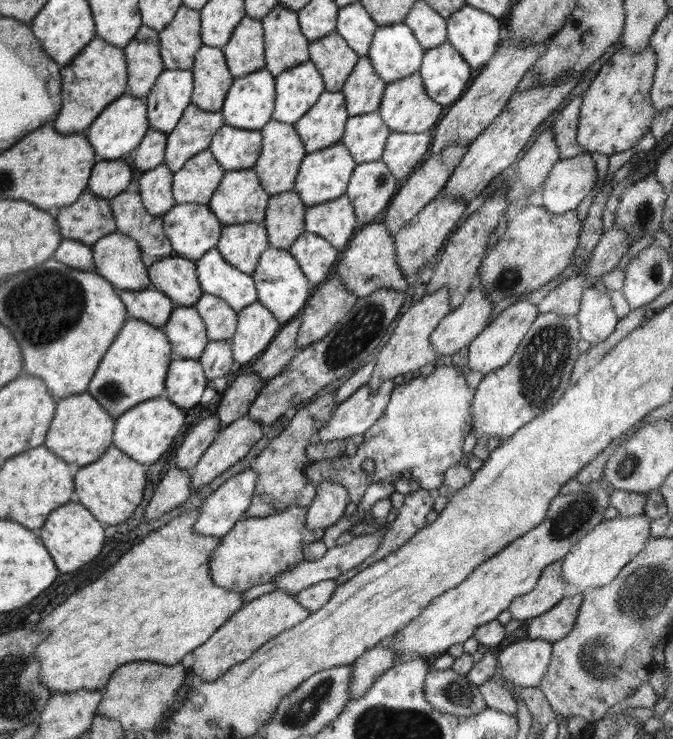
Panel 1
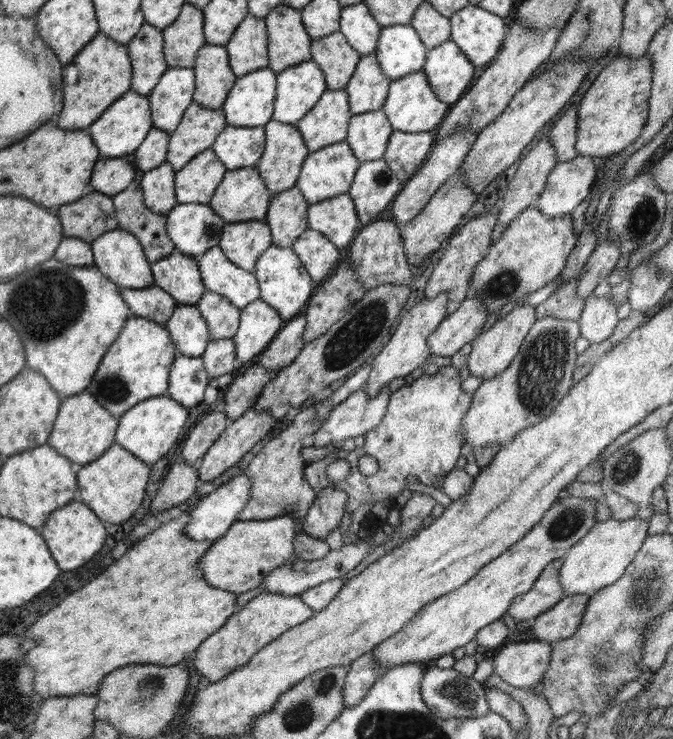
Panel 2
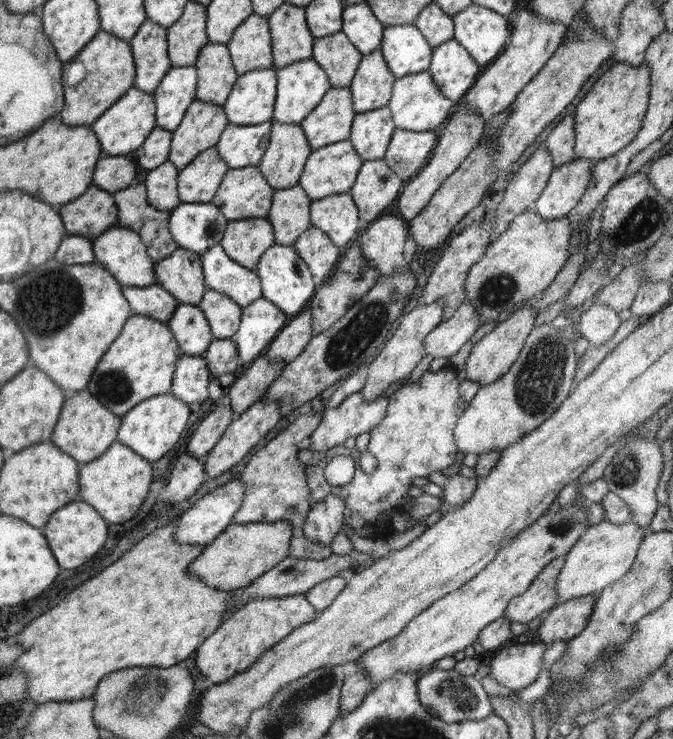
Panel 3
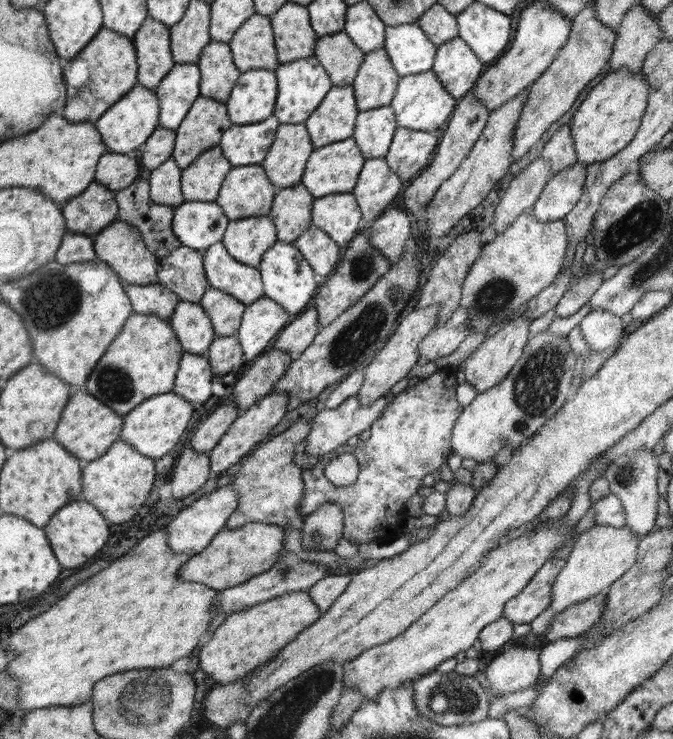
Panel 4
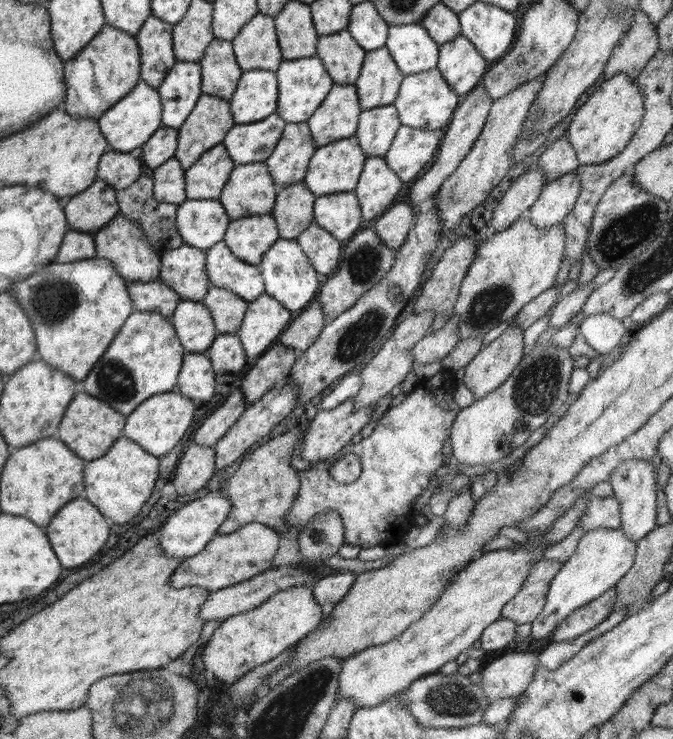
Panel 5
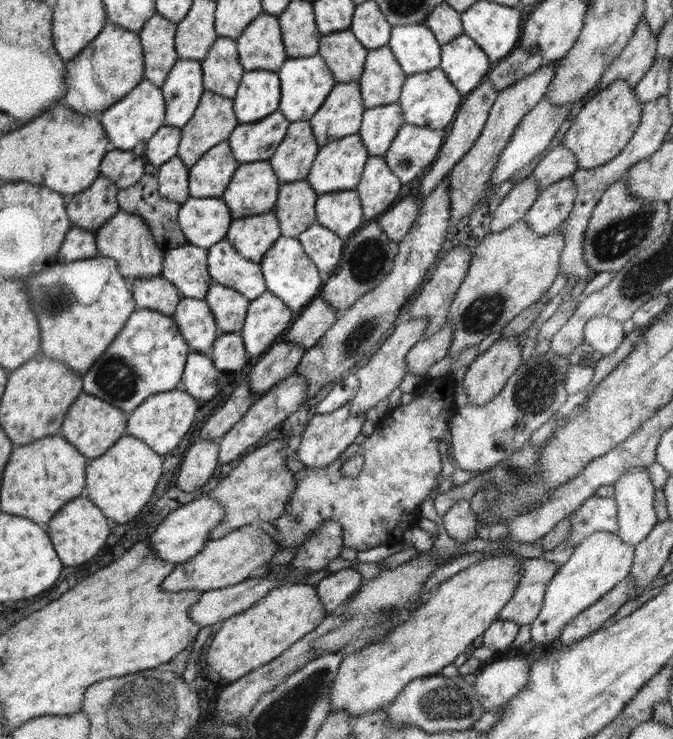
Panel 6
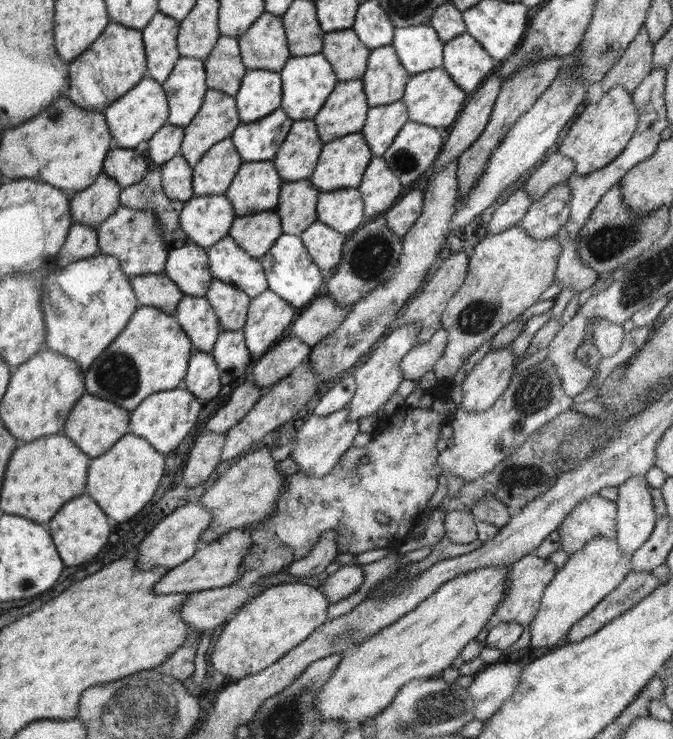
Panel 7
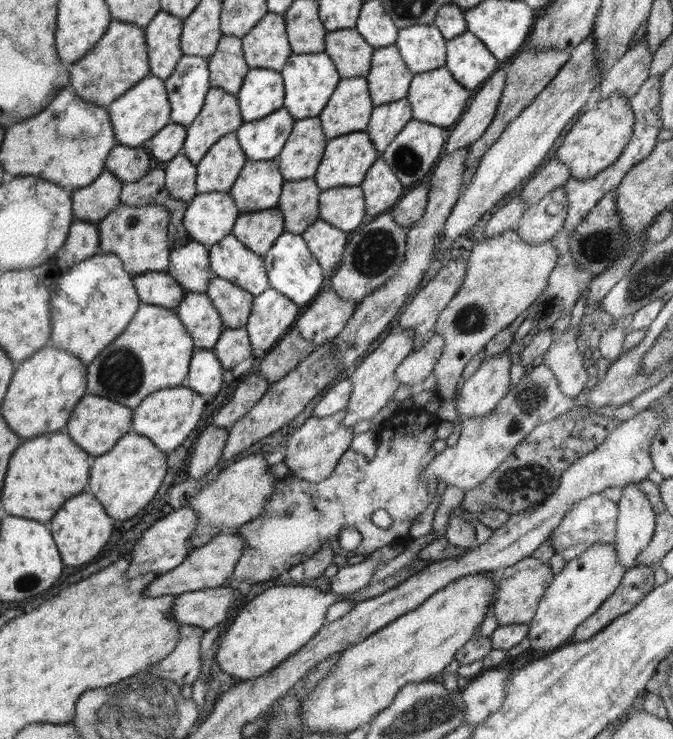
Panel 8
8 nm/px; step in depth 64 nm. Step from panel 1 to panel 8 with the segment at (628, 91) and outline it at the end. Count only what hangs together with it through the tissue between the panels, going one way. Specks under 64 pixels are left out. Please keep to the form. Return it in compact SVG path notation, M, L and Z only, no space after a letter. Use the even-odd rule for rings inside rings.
M619 92L600 99L594 110L578 118L578 122L564 136L563 145L556 151L558 157L568 168L572 177L578 180L596 176L608 168L622 154L634 131L634 114L630 112L629 101Z

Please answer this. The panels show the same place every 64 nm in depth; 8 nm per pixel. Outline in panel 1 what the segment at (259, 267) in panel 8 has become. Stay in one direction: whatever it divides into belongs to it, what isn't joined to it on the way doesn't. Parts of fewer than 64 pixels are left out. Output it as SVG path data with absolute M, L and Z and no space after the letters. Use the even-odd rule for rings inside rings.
M216 247L195 262L197 277L204 293L218 296L240 312L257 301L257 288L251 275L225 262Z

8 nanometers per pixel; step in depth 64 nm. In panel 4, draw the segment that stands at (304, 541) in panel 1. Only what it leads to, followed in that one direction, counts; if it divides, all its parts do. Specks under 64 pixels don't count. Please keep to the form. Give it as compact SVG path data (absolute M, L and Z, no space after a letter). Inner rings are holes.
M248 522L236 530L224 527L214 536L210 545L181 566L178 580L205 584L215 591L244 584L253 576L267 572L277 563L280 550L285 548L285 539L284 530L270 524Z

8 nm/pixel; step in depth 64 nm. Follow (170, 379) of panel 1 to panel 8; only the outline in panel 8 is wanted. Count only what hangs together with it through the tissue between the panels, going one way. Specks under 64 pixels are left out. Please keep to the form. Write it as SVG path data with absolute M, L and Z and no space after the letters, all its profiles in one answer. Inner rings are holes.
M198 349L193 350L189 364L189 373L187 374L185 385L209 400L216 397L223 387L222 374L225 371L213 350Z

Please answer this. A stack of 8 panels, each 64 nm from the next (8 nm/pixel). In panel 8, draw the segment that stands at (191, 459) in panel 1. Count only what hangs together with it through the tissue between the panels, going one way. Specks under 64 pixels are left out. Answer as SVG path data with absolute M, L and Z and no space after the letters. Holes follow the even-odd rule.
M251 371L246 374L236 387L232 398L214 416L211 424L229 429L265 395L269 386L269 382L260 376L259 372Z

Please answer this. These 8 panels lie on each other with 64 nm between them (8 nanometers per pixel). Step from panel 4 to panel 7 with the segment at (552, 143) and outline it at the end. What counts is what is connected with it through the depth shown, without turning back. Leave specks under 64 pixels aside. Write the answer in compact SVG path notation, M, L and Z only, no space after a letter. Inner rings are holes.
M556 151L536 166L523 188L529 192L532 201L537 201L556 183L566 183L574 171L574 161Z

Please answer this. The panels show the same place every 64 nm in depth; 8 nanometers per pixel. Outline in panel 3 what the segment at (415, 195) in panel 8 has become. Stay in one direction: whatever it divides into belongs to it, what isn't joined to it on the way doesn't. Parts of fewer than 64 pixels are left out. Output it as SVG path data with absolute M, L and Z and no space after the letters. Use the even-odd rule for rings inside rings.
M387 211L369 223L366 233L356 239L361 244L362 255L382 277L410 267L403 256L407 234L406 220Z

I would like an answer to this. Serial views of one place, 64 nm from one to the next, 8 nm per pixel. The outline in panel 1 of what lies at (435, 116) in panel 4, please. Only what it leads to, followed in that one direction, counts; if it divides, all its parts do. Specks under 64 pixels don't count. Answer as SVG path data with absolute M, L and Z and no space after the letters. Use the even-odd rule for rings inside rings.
M415 72L402 80L387 83L385 86L378 114L391 132L405 132L408 134L428 133L437 127L445 114L445 107L434 102L422 84L422 77Z

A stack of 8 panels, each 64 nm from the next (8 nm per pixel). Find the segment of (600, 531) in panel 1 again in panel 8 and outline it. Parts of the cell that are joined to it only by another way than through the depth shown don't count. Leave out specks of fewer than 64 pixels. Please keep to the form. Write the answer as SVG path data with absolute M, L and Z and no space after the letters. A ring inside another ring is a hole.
M594 544L570 560L548 585L534 618L529 622L529 643L533 649L554 650L574 634L579 624L598 611L606 598L613 594L628 568L619 563L612 545Z

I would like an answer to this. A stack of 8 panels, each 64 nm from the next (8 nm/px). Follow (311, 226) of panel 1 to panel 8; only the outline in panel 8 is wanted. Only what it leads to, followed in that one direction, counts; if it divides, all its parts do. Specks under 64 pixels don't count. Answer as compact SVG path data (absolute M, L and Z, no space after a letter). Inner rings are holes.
M337 186L319 194L319 218L348 233L364 220L365 196L361 186Z

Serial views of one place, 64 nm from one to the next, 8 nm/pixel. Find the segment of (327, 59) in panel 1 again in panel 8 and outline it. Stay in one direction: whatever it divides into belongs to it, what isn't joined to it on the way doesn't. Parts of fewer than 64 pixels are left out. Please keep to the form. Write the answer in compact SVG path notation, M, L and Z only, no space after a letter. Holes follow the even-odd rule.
M356 28L326 33L325 54L335 64L341 79L365 77L370 70L374 50Z

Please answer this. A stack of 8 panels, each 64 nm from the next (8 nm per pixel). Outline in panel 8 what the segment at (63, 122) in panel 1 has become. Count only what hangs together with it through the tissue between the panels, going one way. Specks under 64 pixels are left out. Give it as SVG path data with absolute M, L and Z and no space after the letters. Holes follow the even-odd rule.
M114 19L98 44L86 56L69 65L69 88L82 100L107 108L139 80L151 74L146 44L144 28Z

